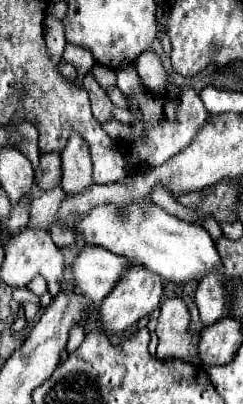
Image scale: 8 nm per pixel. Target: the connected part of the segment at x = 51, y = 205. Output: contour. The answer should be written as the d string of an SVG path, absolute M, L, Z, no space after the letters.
M58 185L56 189L50 189L46 193L40 195L40 199L36 197L32 203L32 217L30 217L30 227L40 227L40 229L48 229L48 225L52 223L52 217L56 215L58 205L64 201L66 193L64 187Z

